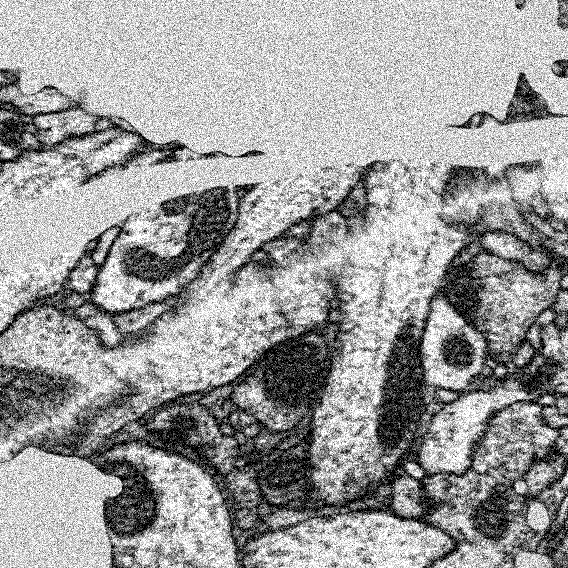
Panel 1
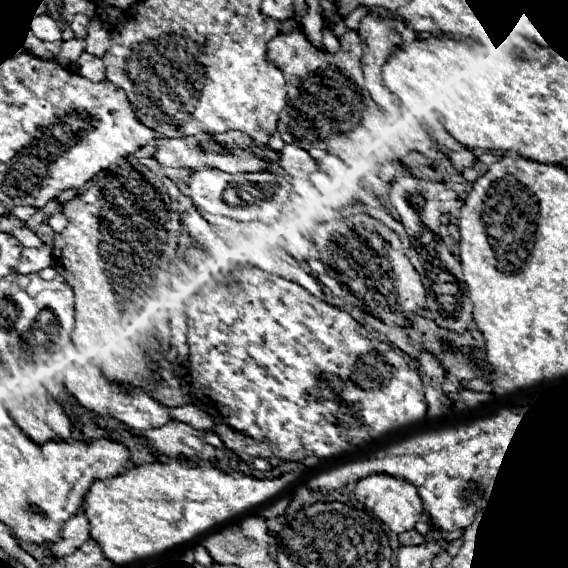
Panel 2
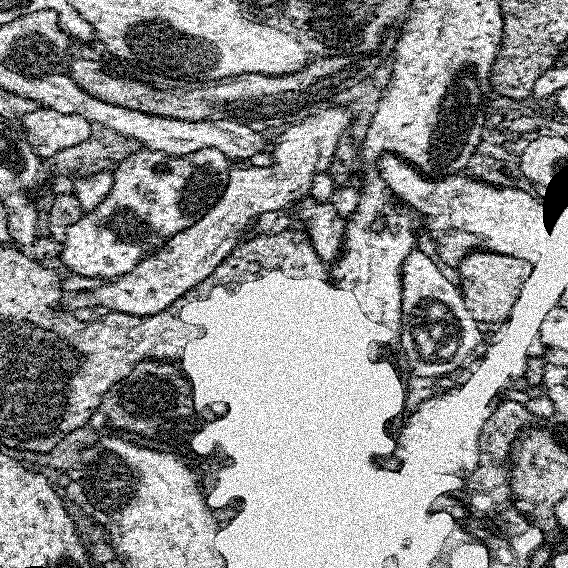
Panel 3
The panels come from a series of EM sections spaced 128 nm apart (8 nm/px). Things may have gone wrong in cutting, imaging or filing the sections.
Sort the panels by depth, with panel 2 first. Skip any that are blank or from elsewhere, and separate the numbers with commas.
2, 1, 3

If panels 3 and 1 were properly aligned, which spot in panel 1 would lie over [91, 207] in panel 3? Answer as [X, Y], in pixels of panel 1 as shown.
[106, 248]

